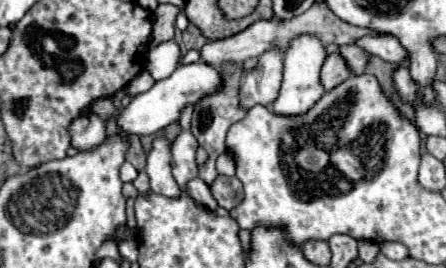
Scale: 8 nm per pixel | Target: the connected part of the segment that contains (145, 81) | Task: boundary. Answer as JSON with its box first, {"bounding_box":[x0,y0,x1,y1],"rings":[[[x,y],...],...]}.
{"bounding_box":[127,70,155,96],"rings":[[[143,70],[139,76],[135,76],[135,80],[131,80],[131,84],[127,84],[127,94],[135,96],[135,94],[141,94],[141,92],[147,92],[151,86],[155,84],[155,80],[151,78],[151,74],[147,70]]]}

